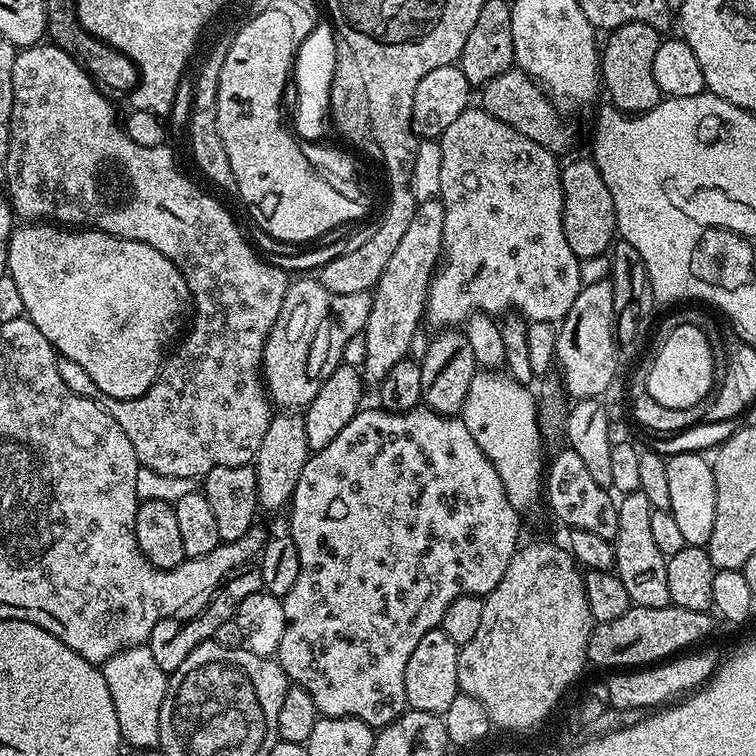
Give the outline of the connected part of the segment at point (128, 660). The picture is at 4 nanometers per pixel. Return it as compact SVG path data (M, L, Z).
M137 646L114 654L102 665L106 686L110 686L110 699L114 701L114 714L118 714L120 739L132 748L153 748L160 743L160 715L162 698L166 698L169 673L154 662L151 647Z

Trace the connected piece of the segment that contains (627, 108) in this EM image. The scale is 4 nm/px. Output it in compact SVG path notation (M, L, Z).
M630 22L607 33L608 41L603 41L600 54L600 75L602 88L610 99L611 107L625 114L643 114L660 103L662 93L658 82L654 82L654 54L662 34L646 22Z

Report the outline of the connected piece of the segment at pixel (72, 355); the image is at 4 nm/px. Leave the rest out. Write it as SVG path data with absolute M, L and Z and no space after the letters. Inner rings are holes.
M28 222L20 227L13 231L8 243L8 275L14 278L18 291L22 294L24 315L34 322L34 326L38 326L38 330L42 330L44 337L52 343L53 348L63 359L78 362L78 366L82 366L82 370L86 370L86 374L90 374L90 382L94 382L94 386L98 386L98 390L102 390L102 394L119 400L133 400L146 394L146 390L150 390L150 386L156 381L156 375L160 373L161 366L164 365L166 359L164 347L168 343L171 345L181 335L186 324L186 317L190 312L190 293L183 274L176 269L174 262L170 262L170 258L158 254L158 250L154 250L154 246L146 246L137 240L118 238L105 232L73 230L71 227L57 226L52 222Z

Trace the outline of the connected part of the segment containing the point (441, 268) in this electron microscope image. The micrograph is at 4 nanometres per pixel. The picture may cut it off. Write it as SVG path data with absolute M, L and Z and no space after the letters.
M469 106L465 112L458 114L450 126L438 138L440 144L440 192L439 199L444 201L444 246L442 259L432 277L432 284L428 287L428 307L426 309L427 323L433 324L433 329L448 330L453 326L460 326L465 323L468 316L474 311L487 312L493 318L499 317L499 312L519 314L525 321L546 322L552 324L563 320L564 315L574 306L574 298L578 298L582 287L580 280L580 268L582 262L570 250L570 242L566 242L566 230L564 229L564 191L560 181L561 161L548 149L538 146L534 138L526 138L514 126L506 126L506 122L498 122L479 106Z

